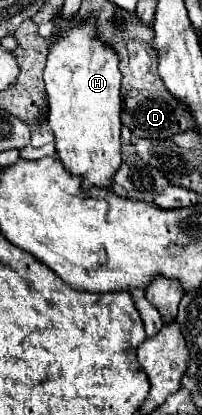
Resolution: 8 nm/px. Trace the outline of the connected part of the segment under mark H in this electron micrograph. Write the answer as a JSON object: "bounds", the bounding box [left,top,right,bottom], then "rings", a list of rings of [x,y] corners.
{"bounds":[44,22,122,190],"rings":[[[60,22],[58,24],[58,32],[56,32],[58,40],[50,46],[50,52],[48,52],[48,62],[46,62],[46,68],[44,68],[44,82],[46,82],[46,94],[48,94],[48,124],[56,136],[56,152],[60,156],[60,162],[64,164],[64,168],[72,174],[72,176],[78,176],[82,180],[82,186],[84,190],[90,190],[92,186],[96,188],[108,188],[114,184],[114,174],[116,170],[120,168],[120,162],[122,162],[122,152],[120,152],[120,112],[122,112],[122,98],[120,98],[120,70],[118,70],[118,56],[112,52],[110,46],[98,42],[96,38],[96,28],[92,22],[84,22],[80,26],[72,26],[70,22]]]}

